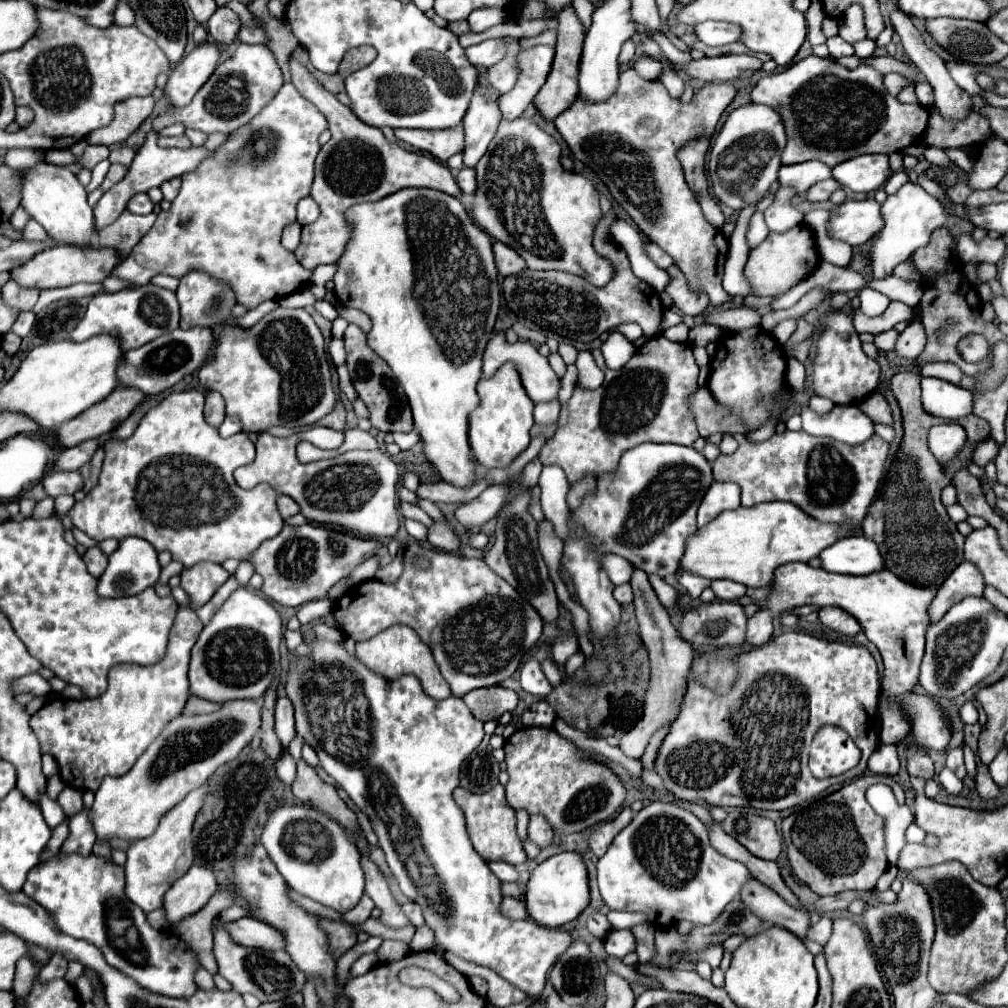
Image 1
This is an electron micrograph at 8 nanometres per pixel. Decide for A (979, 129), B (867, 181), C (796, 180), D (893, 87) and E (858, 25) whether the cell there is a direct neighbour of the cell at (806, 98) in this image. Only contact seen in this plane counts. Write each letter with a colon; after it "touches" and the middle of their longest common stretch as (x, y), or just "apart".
A: touches (926, 123)
B: touches (858, 155)
C: touches (808, 160)
D: touches (886, 89)
E: apart

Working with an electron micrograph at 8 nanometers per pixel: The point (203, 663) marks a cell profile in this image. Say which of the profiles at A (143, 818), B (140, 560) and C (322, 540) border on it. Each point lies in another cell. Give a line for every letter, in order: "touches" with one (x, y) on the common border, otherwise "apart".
A: touches (240, 698)
B: apart
C: touches (267, 599)

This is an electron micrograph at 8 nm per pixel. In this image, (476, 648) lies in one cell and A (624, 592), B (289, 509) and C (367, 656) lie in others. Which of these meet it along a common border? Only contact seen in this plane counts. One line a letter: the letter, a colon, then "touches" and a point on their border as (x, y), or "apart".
A: apart
B: apart
C: touches (400, 624)

